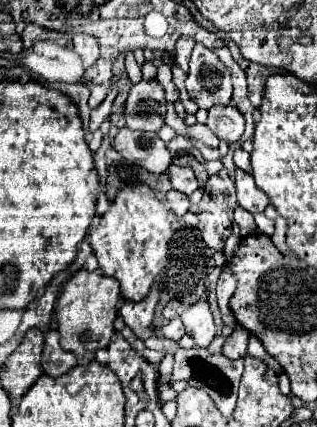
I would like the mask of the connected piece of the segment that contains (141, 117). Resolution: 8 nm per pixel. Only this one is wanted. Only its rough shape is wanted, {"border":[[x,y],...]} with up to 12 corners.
{"border":[[157,79],[131,85],[123,117],[133,131],[165,125]]}

